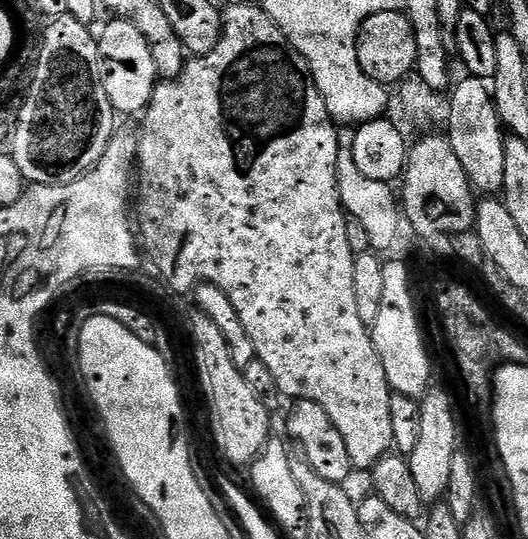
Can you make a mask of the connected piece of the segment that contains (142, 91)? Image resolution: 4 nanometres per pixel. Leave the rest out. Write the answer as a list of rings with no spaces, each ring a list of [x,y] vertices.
[[[112,19],[109,22],[109,25],[98,33],[102,87],[106,87],[106,95],[117,114],[143,114],[158,84],[150,43],[134,23],[119,19]]]

